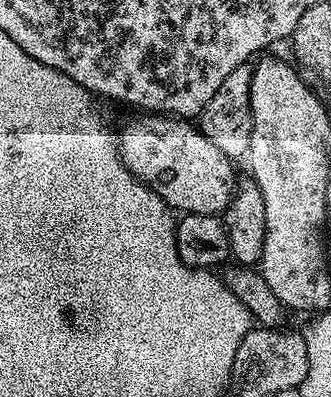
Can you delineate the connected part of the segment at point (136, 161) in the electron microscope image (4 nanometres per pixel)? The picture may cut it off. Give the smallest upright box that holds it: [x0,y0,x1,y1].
[118,114,238,216]

